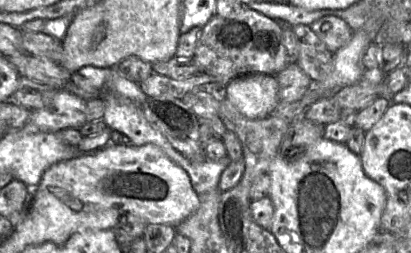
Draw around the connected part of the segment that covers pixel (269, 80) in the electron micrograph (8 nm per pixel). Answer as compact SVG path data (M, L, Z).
M263 73L231 80L225 87L225 97L242 115L250 119L268 117L280 104L276 76Z

